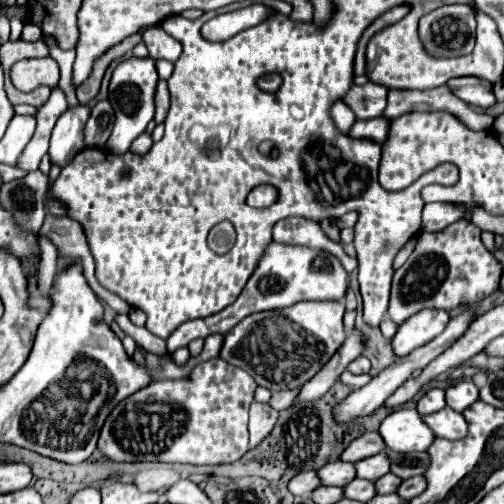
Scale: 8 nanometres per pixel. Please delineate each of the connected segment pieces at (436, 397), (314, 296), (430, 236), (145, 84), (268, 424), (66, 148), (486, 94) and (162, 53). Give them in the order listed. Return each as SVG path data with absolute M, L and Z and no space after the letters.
M431 388L419 402L417 402L417 410L419 414L427 416L427 414L435 414L439 410L443 410L445 406L445 392L441 388Z
M269 244L269 250L263 254L263 260L259 262L259 268L251 276L251 282L247 282L247 288L241 292L239 300L235 304L227 306L223 312L209 316L209 318L199 318L193 322L181 324L167 340L167 350L175 352L181 346L187 346L191 340L197 338L207 338L211 334L227 334L235 324L239 324L243 318L255 314L255 312L265 312L265 310L275 310L275 308L287 308L291 304L303 302L303 300L333 300L339 302L345 298L349 288L347 282L347 272L339 264L339 260L327 252L311 250L311 248L287 248L285 244Z
M457 220L441 232L421 232L409 260L393 274L387 316L401 326L407 318L427 308L453 312L479 304L499 288L501 272L503 266L483 246L481 230L473 222Z
M125 58L121 60L111 76L109 82L109 100L115 108L117 120L115 120L115 128L111 132L111 138L107 140L107 148L113 154L125 154L131 150L133 140L145 132L147 124L153 120L155 114L155 106L153 106L153 96L155 96L155 86L157 86L157 70L155 70L155 62L151 58Z
M253 402L249 410L249 436L251 436L251 448L259 446L275 428L279 418L279 412L273 410L269 404Z
M79 104L77 108L69 108L57 122L51 146L49 146L49 158L53 166L67 166L69 160L75 158L77 152L85 148L83 144L83 128L89 116L89 108Z
M461 76L461 78L451 78L447 82L447 86L459 96L463 98L467 104L473 106L481 106L481 108L489 108L497 102L495 94L493 94L493 86L487 82L487 86L483 84L481 78L475 76Z
M161 26L145 30L143 32L143 42L145 42L145 46L149 50L149 56L153 60L163 58L163 60L175 62L181 54L181 44L173 36L169 36Z

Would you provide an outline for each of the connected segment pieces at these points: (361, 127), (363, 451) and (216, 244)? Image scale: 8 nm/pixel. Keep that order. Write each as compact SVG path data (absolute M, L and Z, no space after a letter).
M383 116L371 118L371 120L359 120L351 128L349 136L353 136L353 138L369 138L369 140L375 140L379 144L385 144L385 140L389 136L389 126L391 126L391 122L387 118L383 118Z
M365 432L363 436L353 440L345 448L345 452L341 454L341 460L345 460L345 462L359 462L359 460L375 456L375 454L379 454L383 450L385 450L385 442L379 436L379 432Z
M229 222L217 224L209 232L209 248L215 254L223 254L223 252L229 252L231 246L233 246L233 228L231 228L231 224Z

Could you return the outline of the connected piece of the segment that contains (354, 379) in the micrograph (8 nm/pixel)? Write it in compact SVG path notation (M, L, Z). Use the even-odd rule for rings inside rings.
M345 370L345 372L341 374L341 378L339 378L339 380L341 380L343 384L351 386L351 388L359 388L359 386L367 384L371 378L373 378L371 374L361 374L361 376L355 376L355 374L351 374L349 370Z

